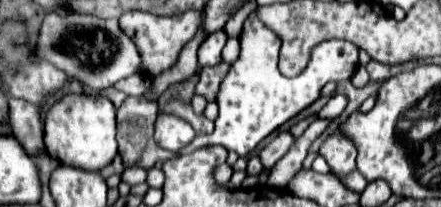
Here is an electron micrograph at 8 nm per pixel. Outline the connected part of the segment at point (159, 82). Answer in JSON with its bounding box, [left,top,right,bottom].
[146,30,206,100]

